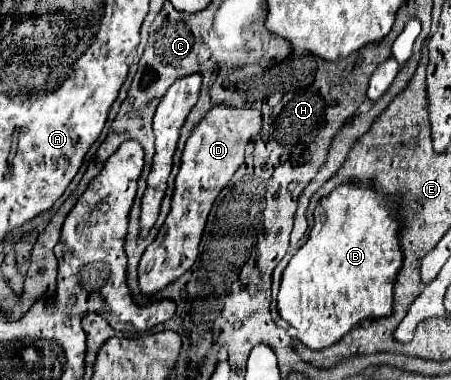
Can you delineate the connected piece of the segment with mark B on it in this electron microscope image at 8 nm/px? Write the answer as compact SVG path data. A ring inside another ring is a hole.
M343 185L343 187L337 187L331 195L327 195L315 209L315 225L309 233L309 239L307 243L293 255L293 259L289 261L287 269L283 271L283 277L281 277L281 287L279 287L279 297L277 297L277 309L279 309L279 315L295 329L297 333L297 339L307 345L309 349L325 349L333 343L337 343L345 333L349 333L357 323L361 323L363 319L381 319L381 317L387 317L391 315L391 305L393 305L393 285L395 285L395 279L397 279L397 271L403 263L403 253L401 253L401 247L399 247L399 223L393 219L393 213L391 213L391 197L387 201L387 197L375 189L361 189L361 187L353 187L353 185Z

